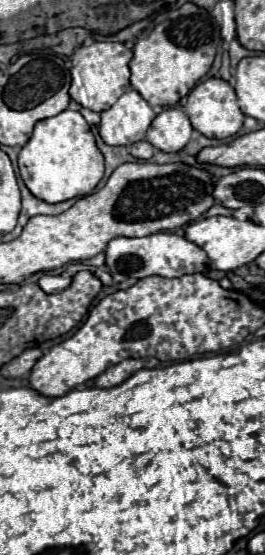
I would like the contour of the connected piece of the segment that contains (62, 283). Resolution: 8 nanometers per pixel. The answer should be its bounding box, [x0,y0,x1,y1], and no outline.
[38,274,70,294]

